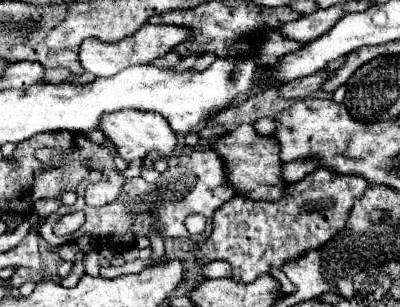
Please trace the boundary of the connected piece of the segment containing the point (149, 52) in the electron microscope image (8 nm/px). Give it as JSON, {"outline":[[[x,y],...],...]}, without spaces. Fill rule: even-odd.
{"outline":[[[144,24],[138,32],[132,36],[118,40],[118,42],[102,42],[96,38],[88,38],[80,46],[78,60],[86,72],[92,72],[94,76],[114,76],[120,70],[134,66],[134,64],[148,64],[154,58],[166,56],[172,46],[184,42],[188,38],[188,30],[180,26],[154,26],[154,24]]]}

